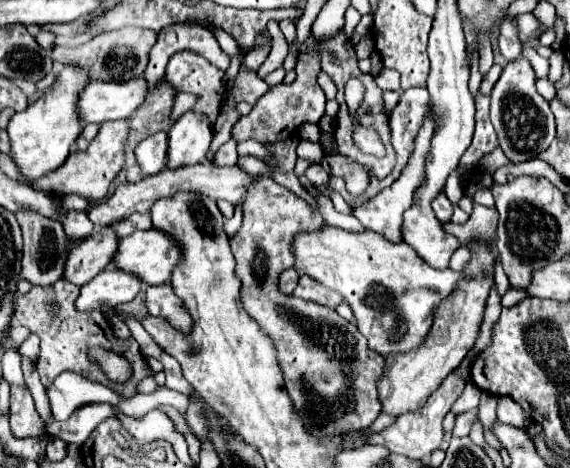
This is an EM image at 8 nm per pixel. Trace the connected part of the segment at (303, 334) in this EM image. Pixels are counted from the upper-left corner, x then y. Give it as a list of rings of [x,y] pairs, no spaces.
[[[266,176],[248,188],[242,212],[242,228],[230,240],[236,276],[242,282],[240,304],[272,338],[286,390],[296,412],[306,416],[302,418],[304,426],[314,436],[368,428],[382,412],[376,380],[384,372],[384,358],[366,346],[354,324],[330,308],[280,294],[276,288],[280,272],[294,266],[294,236],[320,228],[322,216],[316,216],[304,200]]]

